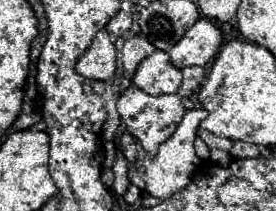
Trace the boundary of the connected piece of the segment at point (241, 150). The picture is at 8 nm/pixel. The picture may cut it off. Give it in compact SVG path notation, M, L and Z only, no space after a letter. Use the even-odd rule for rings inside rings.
M236 140L234 148L230 150L230 155L234 159L256 158L260 154L258 146L252 142L244 142L244 140Z

